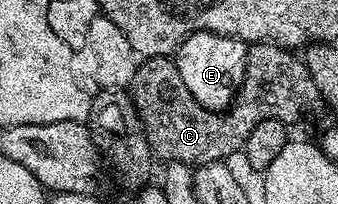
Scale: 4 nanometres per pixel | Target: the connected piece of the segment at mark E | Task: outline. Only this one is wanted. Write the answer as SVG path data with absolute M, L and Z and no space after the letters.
M211 31L192 33L178 46L176 62L188 93L200 101L209 111L223 112L234 102L238 87L246 72L246 52L248 44L227 35L217 35Z

